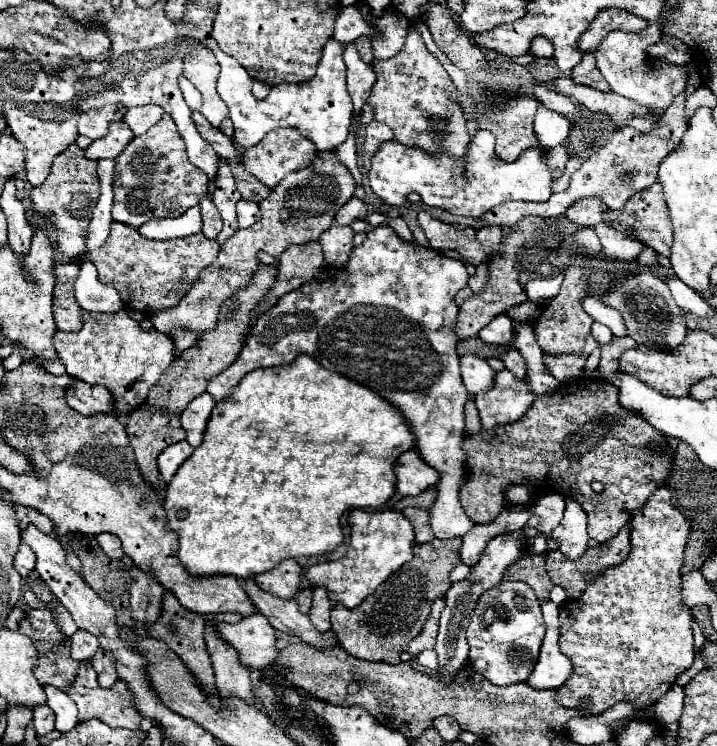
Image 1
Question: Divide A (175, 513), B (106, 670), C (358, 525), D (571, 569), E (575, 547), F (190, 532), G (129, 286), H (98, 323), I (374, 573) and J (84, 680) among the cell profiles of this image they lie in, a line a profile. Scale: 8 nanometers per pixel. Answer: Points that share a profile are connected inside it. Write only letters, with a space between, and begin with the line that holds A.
A F
B
C I
D
E
G
H
J

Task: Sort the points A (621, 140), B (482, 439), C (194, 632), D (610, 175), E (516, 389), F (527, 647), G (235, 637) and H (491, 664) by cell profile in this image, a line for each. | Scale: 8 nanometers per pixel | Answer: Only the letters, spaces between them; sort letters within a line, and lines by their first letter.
A D
B
C
E
F H
G

